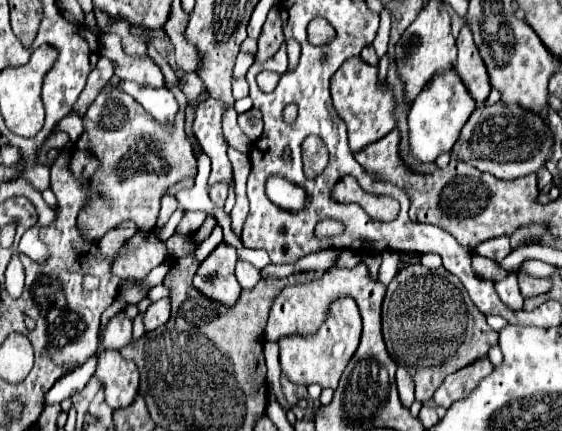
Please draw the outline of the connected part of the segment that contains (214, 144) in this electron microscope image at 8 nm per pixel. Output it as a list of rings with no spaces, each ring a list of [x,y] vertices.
[[[206,100],[196,108],[194,118],[194,132],[196,138],[204,150],[204,154],[212,162],[212,174],[208,180],[208,186],[216,182],[232,182],[232,164],[226,156],[228,142],[222,132],[222,112],[224,112],[222,100]]]

